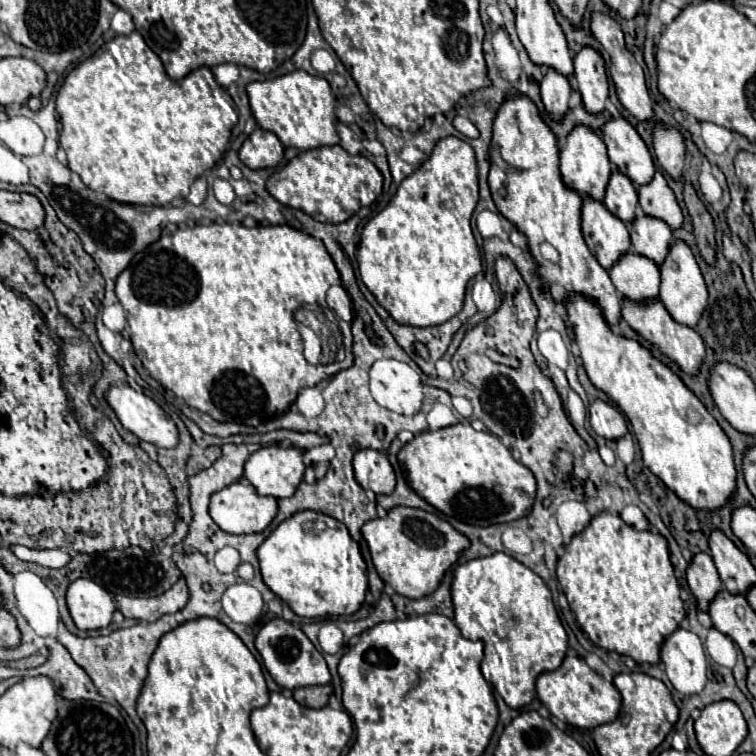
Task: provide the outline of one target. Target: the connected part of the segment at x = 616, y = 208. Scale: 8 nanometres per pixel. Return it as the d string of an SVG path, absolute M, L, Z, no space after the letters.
M613 169L603 203L613 215L625 223L631 223L637 213L637 189L633 181L629 181L629 177L625 177L621 171Z

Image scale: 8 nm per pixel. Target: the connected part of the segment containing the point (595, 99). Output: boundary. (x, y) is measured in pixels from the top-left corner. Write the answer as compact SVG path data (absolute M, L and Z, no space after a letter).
M583 47L575 55L575 75L585 109L593 115L601 113L605 109L605 99L609 93L609 81L601 53L593 47Z

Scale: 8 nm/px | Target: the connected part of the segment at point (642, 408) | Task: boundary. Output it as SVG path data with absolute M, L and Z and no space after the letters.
M567 293L565 295L565 309L567 319L573 325L575 341L581 349L583 367L591 379L591 383L605 391L627 415L633 425L633 433L639 439L643 463L655 473L671 491L675 491L683 501L697 509L719 509L735 491L735 463L731 443L725 431L719 427L715 417L707 411L707 407L697 399L697 395L681 381L677 373L673 373L665 363L661 363L647 347L639 341L629 339L621 333L613 333L609 323L603 317L603 309L589 297L581 293Z

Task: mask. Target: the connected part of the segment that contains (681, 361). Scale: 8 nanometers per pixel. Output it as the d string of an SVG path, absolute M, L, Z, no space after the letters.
M623 297L621 315L637 333L641 333L645 339L649 339L655 347L659 347L659 351L665 353L667 357L671 357L685 373L697 373L699 363L703 361L703 355L705 355L705 343L693 327L673 321L673 317L669 315L669 311L661 303L661 299L629 301L627 297Z

